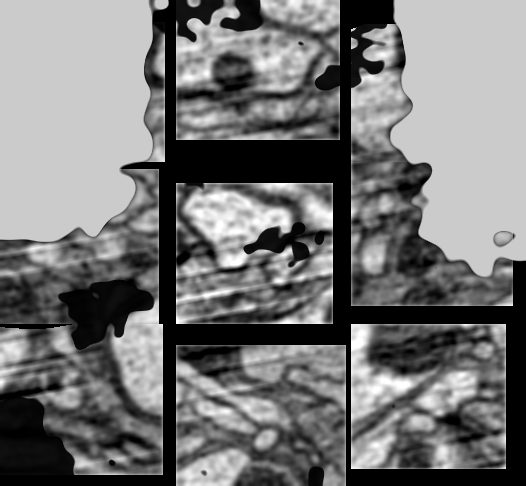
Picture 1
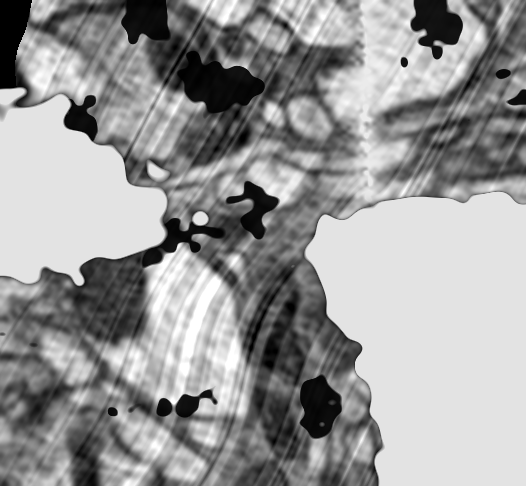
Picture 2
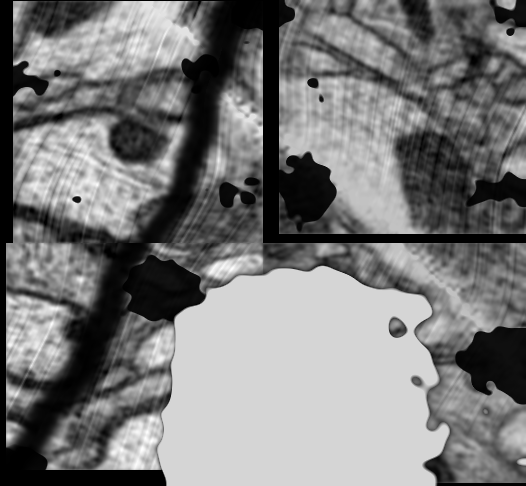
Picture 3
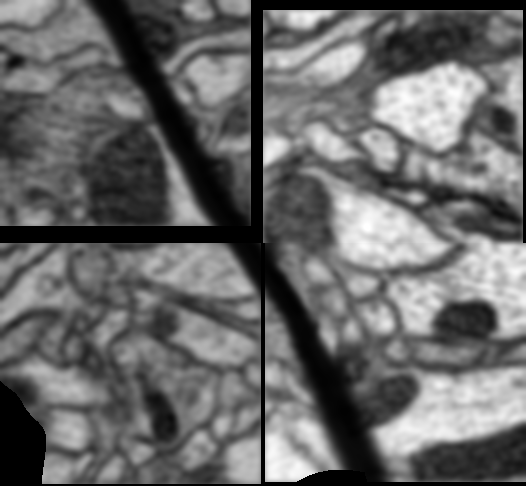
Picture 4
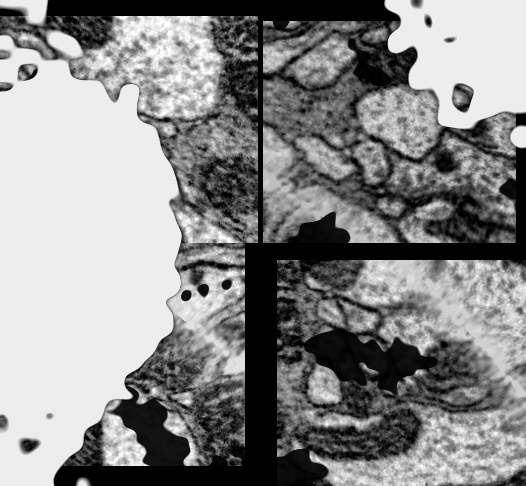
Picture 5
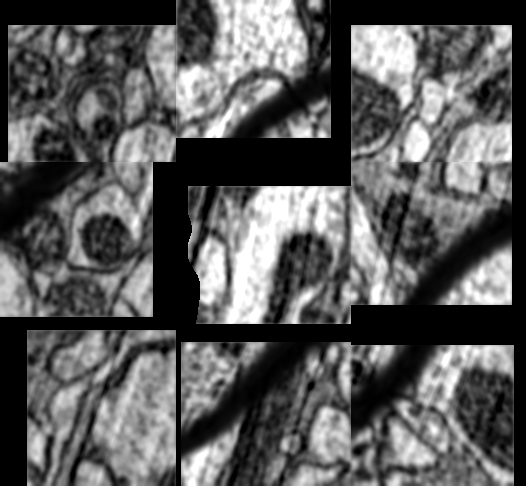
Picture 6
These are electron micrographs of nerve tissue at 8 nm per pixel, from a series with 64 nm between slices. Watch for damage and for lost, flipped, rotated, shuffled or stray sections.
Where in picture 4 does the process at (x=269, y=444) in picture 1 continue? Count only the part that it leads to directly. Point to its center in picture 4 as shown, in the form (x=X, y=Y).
(x=125, y=107)

